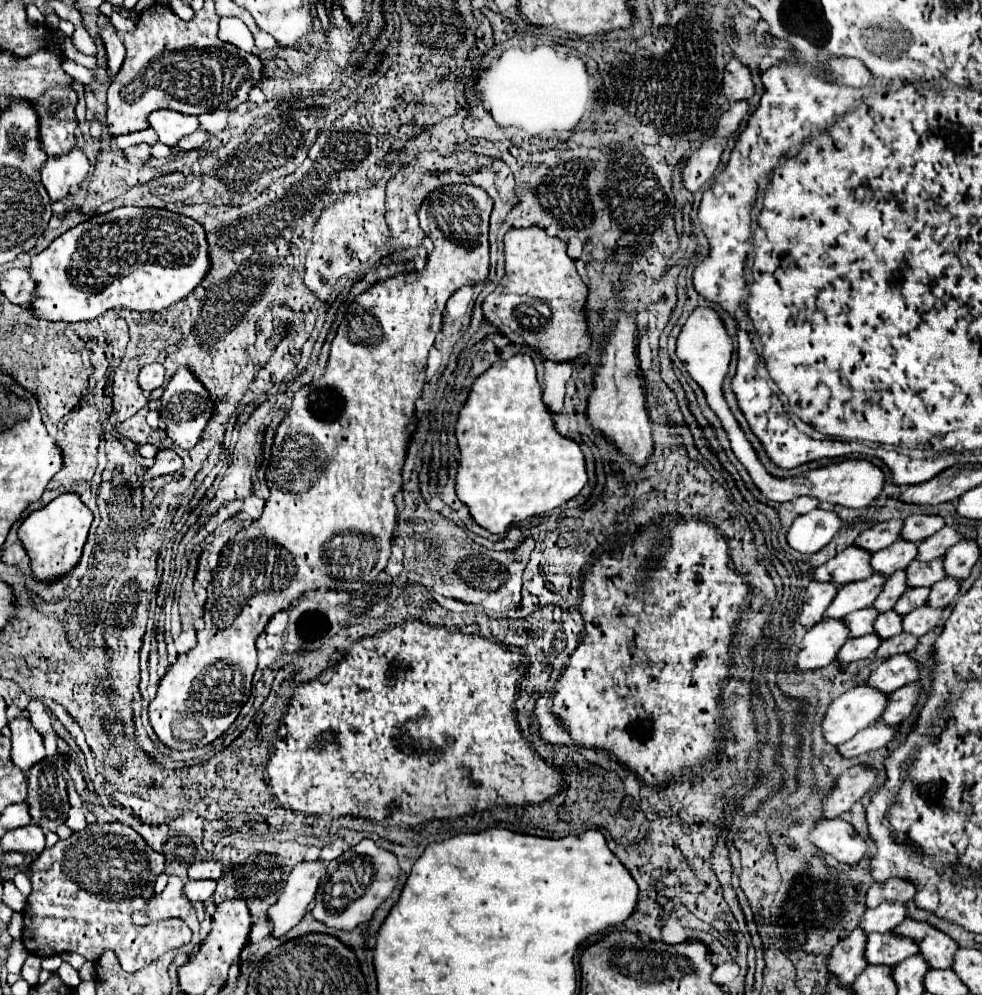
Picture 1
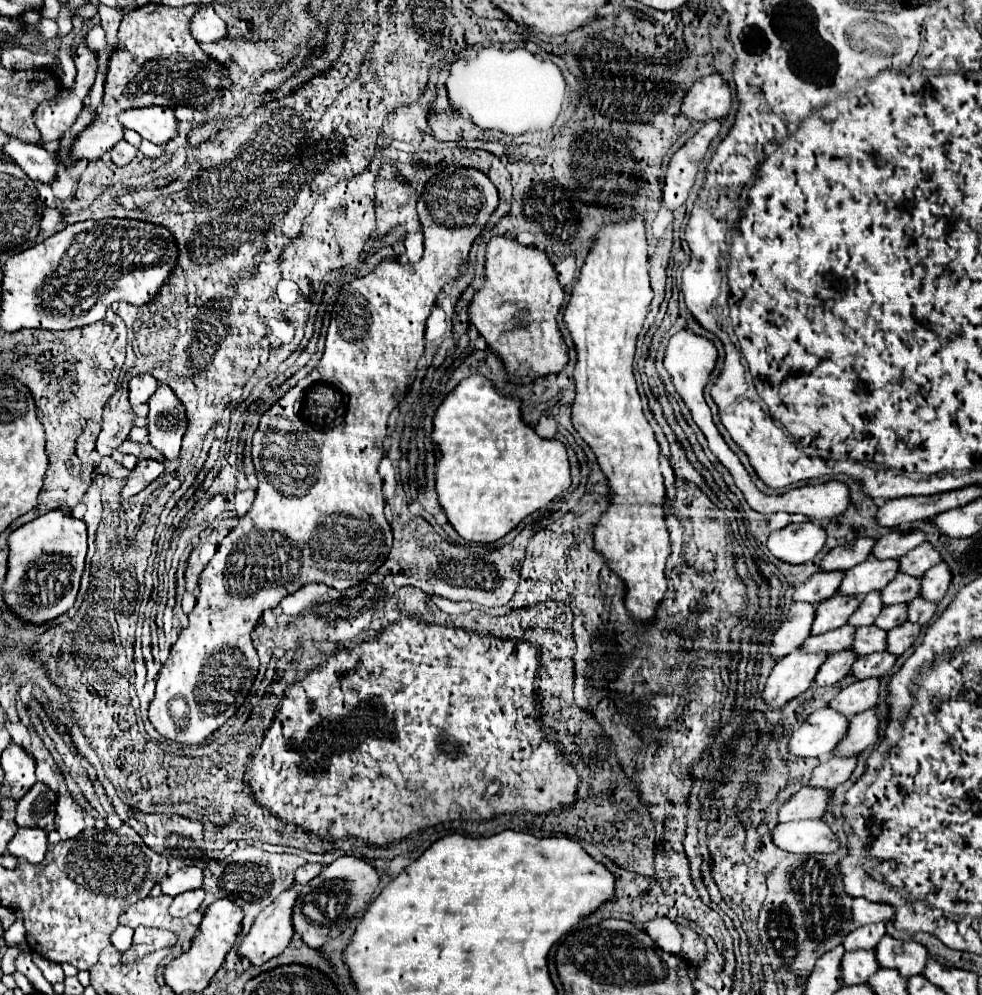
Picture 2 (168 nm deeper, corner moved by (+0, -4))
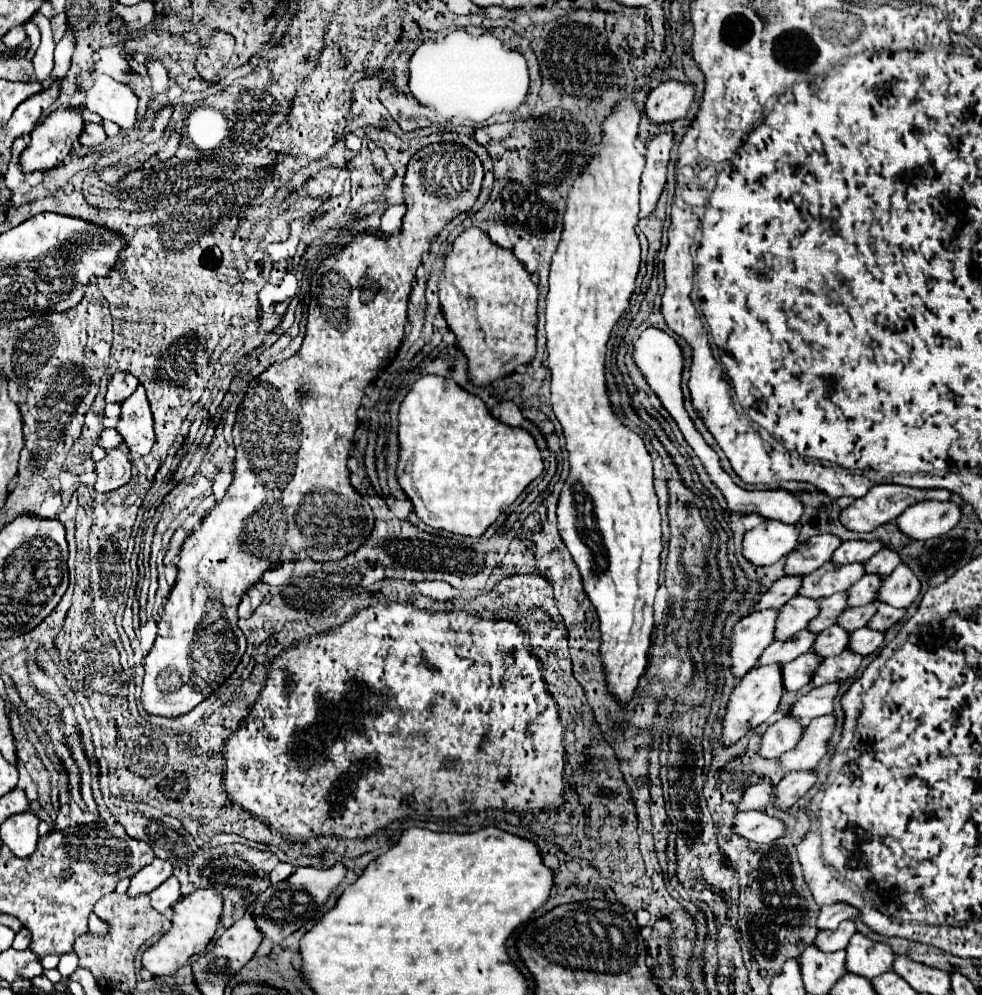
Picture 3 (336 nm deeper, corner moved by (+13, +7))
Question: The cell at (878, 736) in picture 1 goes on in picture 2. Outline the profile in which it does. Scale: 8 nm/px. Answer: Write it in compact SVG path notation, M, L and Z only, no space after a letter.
M852 754L852 756L830 756L828 760L824 760L812 774L810 786L822 786L822 788L836 788L838 784L842 784L844 780L850 778L850 772L856 768L858 758L864 756L860 754Z

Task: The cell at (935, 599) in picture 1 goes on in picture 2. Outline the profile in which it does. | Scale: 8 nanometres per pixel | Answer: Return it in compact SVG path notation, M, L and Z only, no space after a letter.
M918 596L918 598L914 598L914 602L908 604L908 620L928 624L932 620L932 616L936 614L936 608L938 608L938 602L930 602L930 600Z

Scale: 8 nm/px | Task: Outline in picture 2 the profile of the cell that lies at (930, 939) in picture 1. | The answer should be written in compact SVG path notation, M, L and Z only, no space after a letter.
M886 934L876 946L876 958L882 968L898 968L906 978L910 978L926 968L930 954L920 942L902 942Z

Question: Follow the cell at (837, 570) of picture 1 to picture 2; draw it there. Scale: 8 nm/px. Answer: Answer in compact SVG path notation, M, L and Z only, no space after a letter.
M840 570L816 572L802 586L796 588L794 600L814 602L814 604L822 602L822 600L826 600L826 598L830 598L830 596L836 594L838 586L842 584L842 576L844 576L844 572L840 572Z

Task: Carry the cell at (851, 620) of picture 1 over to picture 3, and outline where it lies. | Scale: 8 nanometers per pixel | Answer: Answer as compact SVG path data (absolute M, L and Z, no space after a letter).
M807 629L799 631L797 635L793 635L793 639L787 641L773 641L759 657L757 665L771 665L771 663L789 663L793 659L797 659L799 655L807 653L809 647L813 645L813 635L809 635Z

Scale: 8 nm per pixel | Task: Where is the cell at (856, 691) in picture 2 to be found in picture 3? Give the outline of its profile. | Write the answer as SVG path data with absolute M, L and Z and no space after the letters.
M829 683L825 687L817 687L817 689L811 689L807 695L799 697L789 715L803 721L803 723L809 723L813 717L821 717L821 715L829 715L833 713L833 699L839 691L839 683Z

